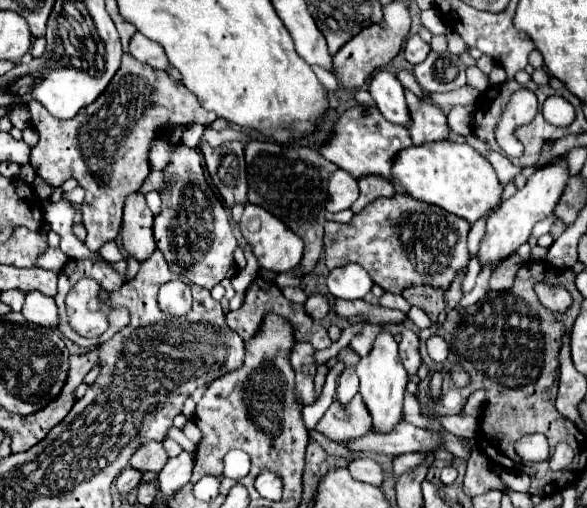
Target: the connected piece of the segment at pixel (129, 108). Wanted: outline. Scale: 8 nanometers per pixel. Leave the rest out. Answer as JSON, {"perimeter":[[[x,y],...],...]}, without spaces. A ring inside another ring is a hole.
{"perimeter":[[[123,54],[121,66],[115,74],[115,78],[109,82],[107,90],[91,102],[91,106],[85,106],[79,110],[77,116],[69,120],[59,120],[47,114],[47,108],[43,108],[39,102],[27,102],[27,108],[31,112],[31,124],[39,132],[39,142],[31,150],[29,164],[33,170],[43,176],[51,186],[61,186],[67,178],[75,178],[81,188],[85,188],[85,200],[81,206],[83,224],[87,228],[87,248],[99,250],[105,242],[115,240],[121,230],[121,214],[123,214],[123,202],[131,192],[137,192],[145,178],[149,176],[149,150],[157,138],[159,132],[173,130],[175,126],[189,126],[189,124],[211,124],[217,116],[207,112],[197,96],[189,92],[181,82],[171,78],[167,72],[155,70],[151,66],[143,66],[137,62],[131,54]]]}

